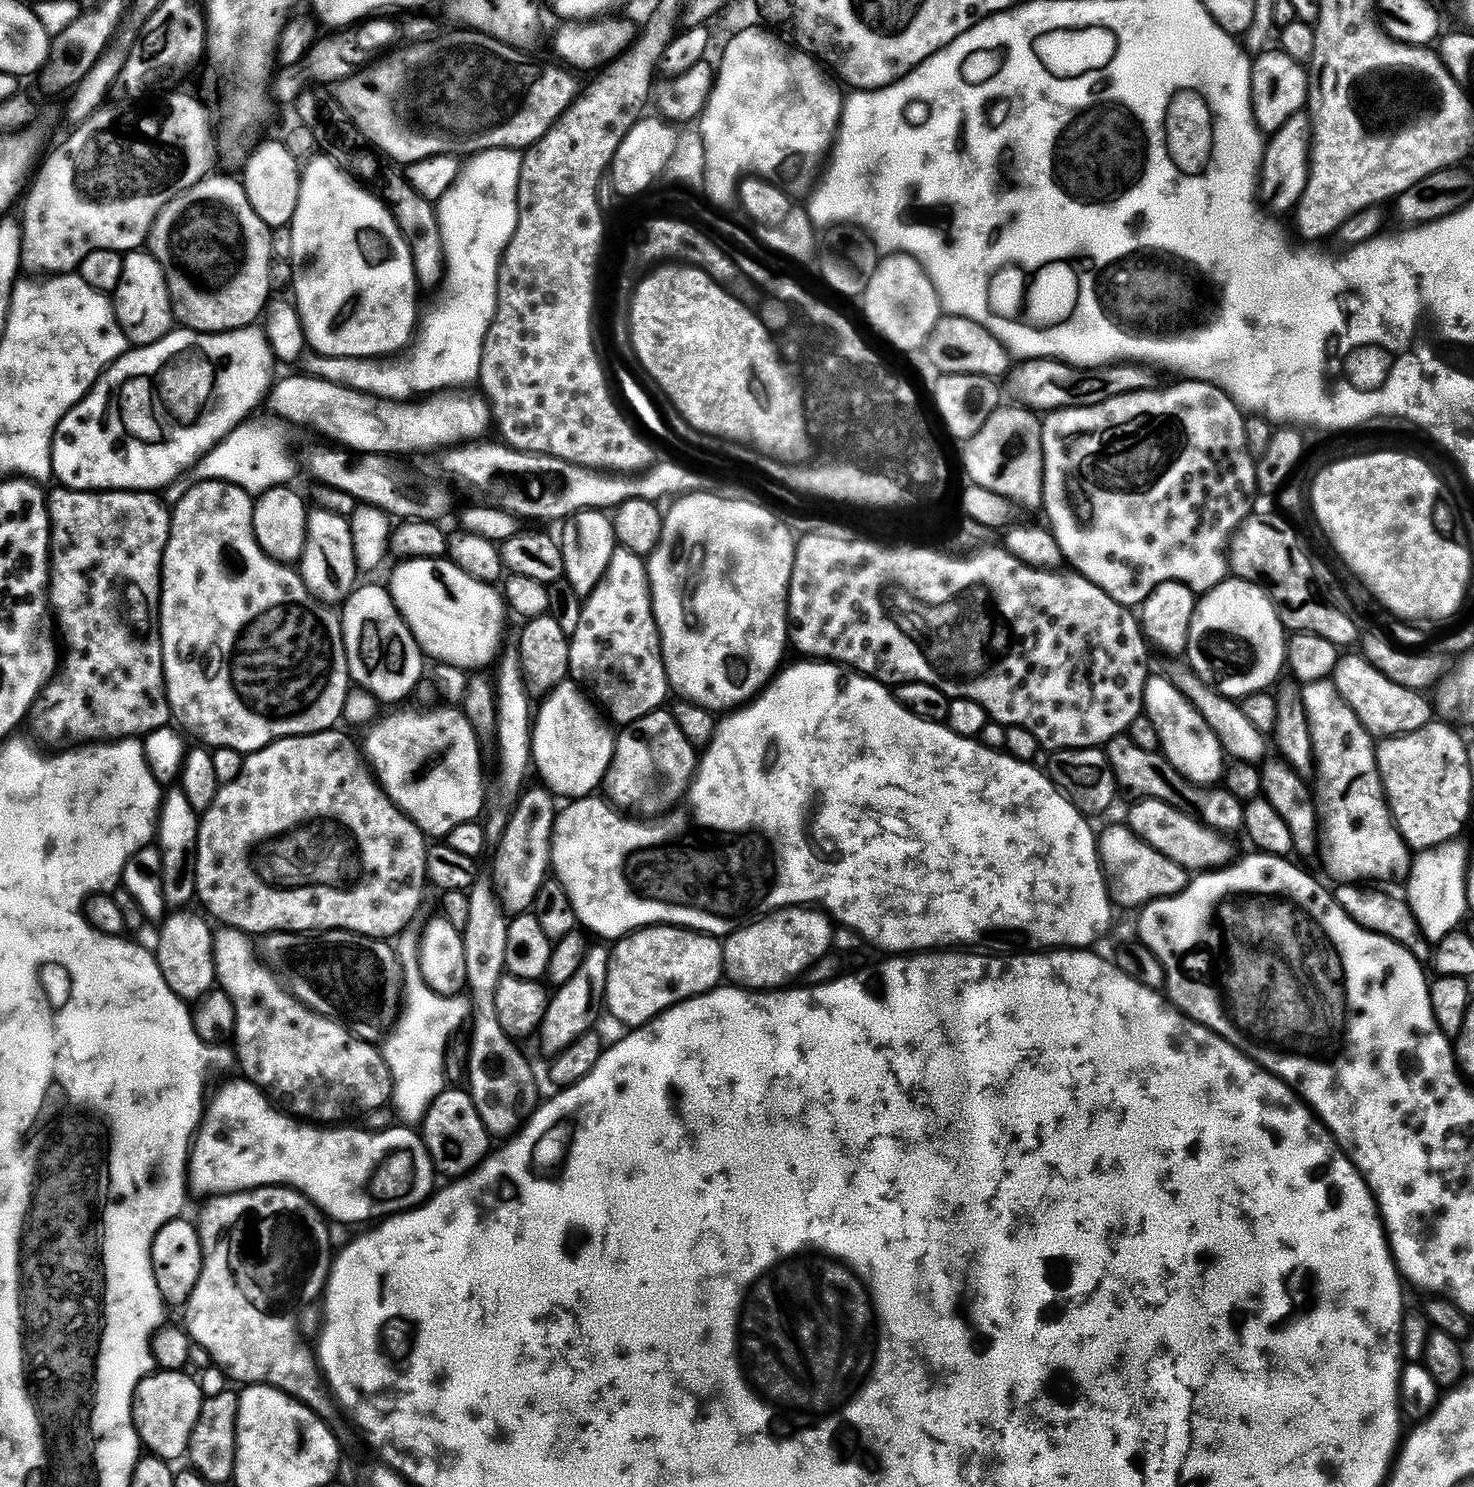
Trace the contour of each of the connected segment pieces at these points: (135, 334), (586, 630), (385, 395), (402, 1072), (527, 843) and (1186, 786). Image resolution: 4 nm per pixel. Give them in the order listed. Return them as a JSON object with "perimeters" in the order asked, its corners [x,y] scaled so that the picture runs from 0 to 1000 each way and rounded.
{"perimeters":[[[[100,168],[88,169],[84,173],[83,190],[77,198],[79,213],[85,225],[88,232],[98,234],[115,225],[118,222],[117,201],[113,190],[111,177],[106,175]]],[[[419,368],[408,391],[396,404],[392,424],[387,428],[385,451],[387,457],[401,467],[419,488],[429,487],[451,475],[455,461],[442,410],[438,375]]],[[[339,98],[321,104],[318,108],[320,108],[318,114],[315,116],[314,114],[309,123],[299,132],[295,141],[303,173],[303,184],[307,190],[305,196],[306,202],[299,208],[295,208],[294,213],[288,218],[287,216],[282,232],[282,237],[275,245],[266,245],[264,247],[261,245],[263,244],[256,241],[209,238],[205,242],[208,252],[267,270],[288,268],[306,262],[304,261],[306,258],[325,256],[328,228],[336,213],[339,176],[342,174],[342,169],[353,149],[351,130],[355,105],[351,100]]],[[[275,624],[268,636],[273,657],[273,680],[259,702],[261,713],[266,721],[267,745],[271,747],[274,753],[272,754],[277,757],[284,757],[292,743],[302,734],[301,712],[304,710],[304,701],[322,681],[321,673],[318,673],[317,669],[298,670],[288,660],[285,652],[286,630],[281,625]]],[[[364,529],[364,530],[359,529],[358,532],[353,535],[353,537],[349,540],[347,544],[346,550],[345,553],[345,557],[343,560],[343,562],[340,565],[339,570],[336,571],[335,576],[336,576],[336,582],[334,585],[334,589],[336,590],[335,592],[335,598],[339,603],[339,607],[341,609],[341,612],[345,615],[355,615],[360,611],[361,608],[364,606],[364,602],[367,596],[368,596],[370,592],[372,591],[373,584],[374,584],[374,559],[377,557],[377,550],[379,548],[379,540],[378,536],[375,533],[372,533],[371,530],[368,529]]],[[[756,495],[750,502],[752,512],[757,521],[757,527],[761,531],[769,533],[769,536],[777,538],[785,538],[791,539],[791,542],[796,542],[805,550],[813,553],[817,557],[822,557],[822,559],[828,561],[833,560],[844,560],[844,545],[845,539],[828,529],[823,529],[819,531],[818,529],[809,527],[804,522],[796,518],[795,513],[787,506],[775,504],[769,502],[766,495]]]]}

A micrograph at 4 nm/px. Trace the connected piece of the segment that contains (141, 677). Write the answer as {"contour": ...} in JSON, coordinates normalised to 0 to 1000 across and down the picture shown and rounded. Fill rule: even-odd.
{"contour":[[[43,327],[39,328],[39,329],[38,332],[35,332],[33,337],[33,345],[35,346],[35,361],[37,362],[37,369],[38,370],[38,406],[41,406],[41,414],[43,414],[43,422],[46,422],[46,428],[49,428],[49,433],[52,433],[52,436],[54,436],[54,438],[57,438],[57,444],[45,443],[45,451],[41,451],[38,457],[31,462],[28,466],[28,471],[29,473],[33,473],[33,477],[30,479],[30,487],[33,489],[34,494],[47,495],[49,499],[78,499],[88,496],[99,496],[102,492],[107,492],[108,490],[115,489],[118,484],[117,475],[114,471],[113,459],[111,458],[111,443],[110,443],[110,432],[109,431],[109,387],[110,386],[110,381],[111,380],[111,373],[113,373],[114,362],[115,362],[115,356],[117,356],[117,346],[115,340],[111,336],[109,337],[107,335],[108,333],[102,331],[50,331],[48,328],[44,328]],[[81,409],[87,409],[87,425],[84,425],[84,417],[81,417]]]}

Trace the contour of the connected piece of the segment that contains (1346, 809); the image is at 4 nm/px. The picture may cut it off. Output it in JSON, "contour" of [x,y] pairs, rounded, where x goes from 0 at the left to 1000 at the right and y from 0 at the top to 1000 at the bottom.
{"contour":[[[903,457],[884,461],[883,465],[893,516],[898,524],[896,533],[894,530],[894,538],[897,541],[897,568],[901,570],[902,584],[912,593],[955,592],[959,573],[947,557],[942,543],[931,493],[921,486]]]}

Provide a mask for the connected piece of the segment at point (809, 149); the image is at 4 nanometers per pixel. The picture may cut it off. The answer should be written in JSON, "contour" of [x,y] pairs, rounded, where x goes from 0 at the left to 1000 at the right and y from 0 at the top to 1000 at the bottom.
{"contour":[[[515,18],[500,21],[497,24],[499,25],[492,31],[488,46],[487,43],[487,48],[484,51],[483,63],[480,64],[480,71],[478,72],[478,77],[474,81],[474,89],[480,95],[480,120],[483,120],[480,121],[482,126],[484,117],[488,116],[488,113],[484,113],[484,108],[491,108],[493,104],[494,106],[506,105],[506,112],[512,112],[514,117],[524,116],[524,118],[529,118],[531,122],[550,122],[554,110],[560,107],[570,88],[573,65],[570,65],[569,61],[564,57],[565,52],[547,35],[543,34],[528,24]]]}

